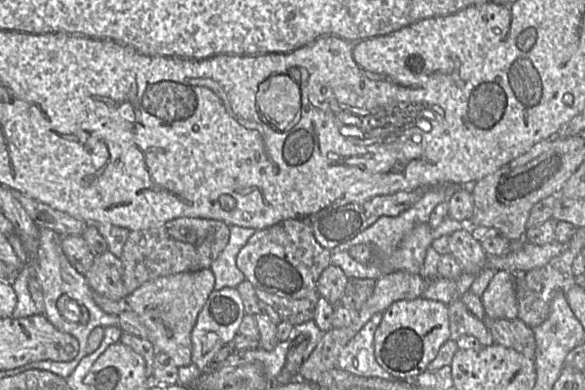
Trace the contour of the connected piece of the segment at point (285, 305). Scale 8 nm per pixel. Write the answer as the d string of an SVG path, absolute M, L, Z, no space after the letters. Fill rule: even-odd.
M256 289L256 295L271 306L282 321L291 323L293 326L313 320L316 304L320 298L318 293L312 293L301 299L287 299L261 289Z

